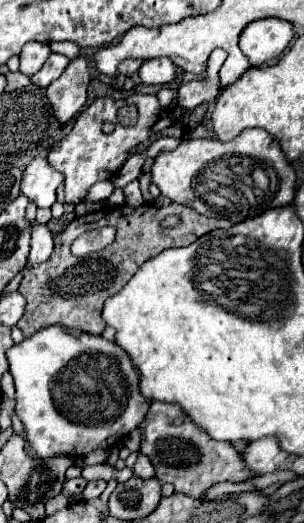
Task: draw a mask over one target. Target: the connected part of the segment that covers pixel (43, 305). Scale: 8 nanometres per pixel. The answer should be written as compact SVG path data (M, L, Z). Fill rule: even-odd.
M124 204L118 208L102 208L92 214L76 216L62 234L54 236L56 246L54 246L52 258L46 264L24 274L18 292L28 300L28 304L26 304L26 312L20 318L18 326L22 328L26 338L30 338L38 330L54 326L54 324L98 336L104 330L104 322L100 318L104 300L114 296L118 290L122 290L122 286L136 274L136 270L146 260L154 258L162 250L168 250L174 246L188 246L198 236L202 236L210 230L230 228L230 226L232 226L232 222L228 222L224 218L206 218L180 204L170 204L164 208L156 208L152 204L142 204L138 208L130 208ZM170 214L180 216L180 224L172 226L172 228L164 228L162 220ZM100 226L116 228L114 244L108 246L106 250L96 252L86 258L72 256L70 246L78 238L78 234L90 232Z

